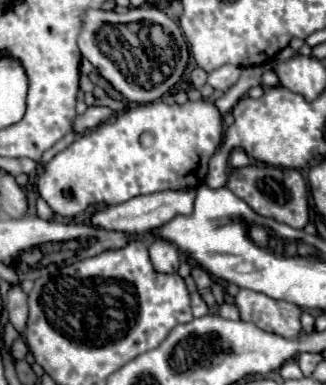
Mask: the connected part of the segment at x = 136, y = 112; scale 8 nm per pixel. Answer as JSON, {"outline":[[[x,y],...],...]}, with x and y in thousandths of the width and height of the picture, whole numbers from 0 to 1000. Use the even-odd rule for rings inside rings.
{"outline":[[[607,257],[607,262],[571,262],[564,273],[515,273],[503,262],[466,262],[466,268],[442,268],[442,273],[405,273],[405,278],[387,278],[380,288],[368,288],[350,309],[331,309],[325,319],[301,325],[294,335],[282,340],[264,340],[252,356],[239,356],[209,387],[196,387],[190,397],[178,397],[153,423],[141,423],[129,455],[117,460],[117,501],[141,517],[141,527],[153,532],[153,543],[184,558],[184,564],[233,564],[245,558],[252,548],[264,548],[276,532],[368,532],[380,522],[399,522],[423,506],[460,506],[460,501],[485,501],[485,496],[558,496],[558,491],[595,491],[607,481],[626,475],[632,465],[632,449],[638,449],[638,418],[650,413],[650,403],[669,392],[669,382],[681,377],[681,294],[669,288],[669,278],[656,273],[656,262],[626,262],[626,257]],[[436,351],[454,351],[454,371],[436,366]]]}

